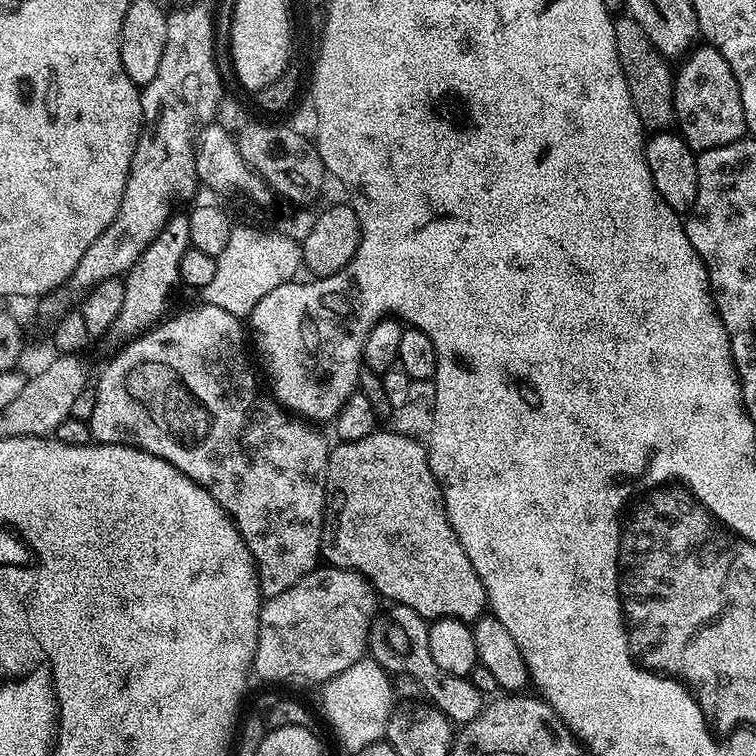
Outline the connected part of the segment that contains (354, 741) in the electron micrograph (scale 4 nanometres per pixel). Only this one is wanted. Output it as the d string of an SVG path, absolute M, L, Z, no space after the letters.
M365 658L354 662L342 674L334 674L334 678L325 680L319 689L320 700L324 703L324 716L336 735L336 740L352 754L359 754L371 744L381 743L388 730L388 719L392 717L394 701L394 682L389 669L383 668L377 660Z

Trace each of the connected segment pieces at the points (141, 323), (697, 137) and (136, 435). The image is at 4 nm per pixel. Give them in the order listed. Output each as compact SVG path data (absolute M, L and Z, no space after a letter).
M169 215L167 223L148 243L146 250L142 250L138 262L134 262L132 269L123 277L124 297L122 310L115 322L117 329L140 334L151 329L165 315L163 312L168 306L168 299L180 284L178 262L182 262L182 254L186 254L188 247L190 247L190 222L187 215Z
M693 47L679 61L680 69L675 69L672 85L672 105L676 111L675 127L694 150L726 146L736 140L745 139L746 136L742 94L738 90L738 78L734 78L730 70L730 62L726 62L726 58L722 58L716 48L700 47Z
M205 302L199 303L199 305L198 308L178 312L180 320L184 320L184 324L180 324L180 344L156 344L156 356L148 356L148 376L124 376L124 416L112 416L112 420L100 420L100 428L96 428L91 434L91 439L98 444L126 444L129 448L140 448L144 452L154 454L158 458L170 462L170 466L174 466L179 472L190 477L195 484L208 491L235 520L240 537L252 551L252 558L256 561L261 593L265 597L277 596L290 590L290 586L297 584L303 576L308 576L316 571L321 563L322 545L326 540L326 501L328 498L326 482L328 481L330 444L324 441L322 433L312 429L315 427L293 418L273 399L258 398L255 391L256 376L252 373L252 364L248 361L247 354L244 353L246 328L245 325L244 328L240 325L243 324L241 317Z

